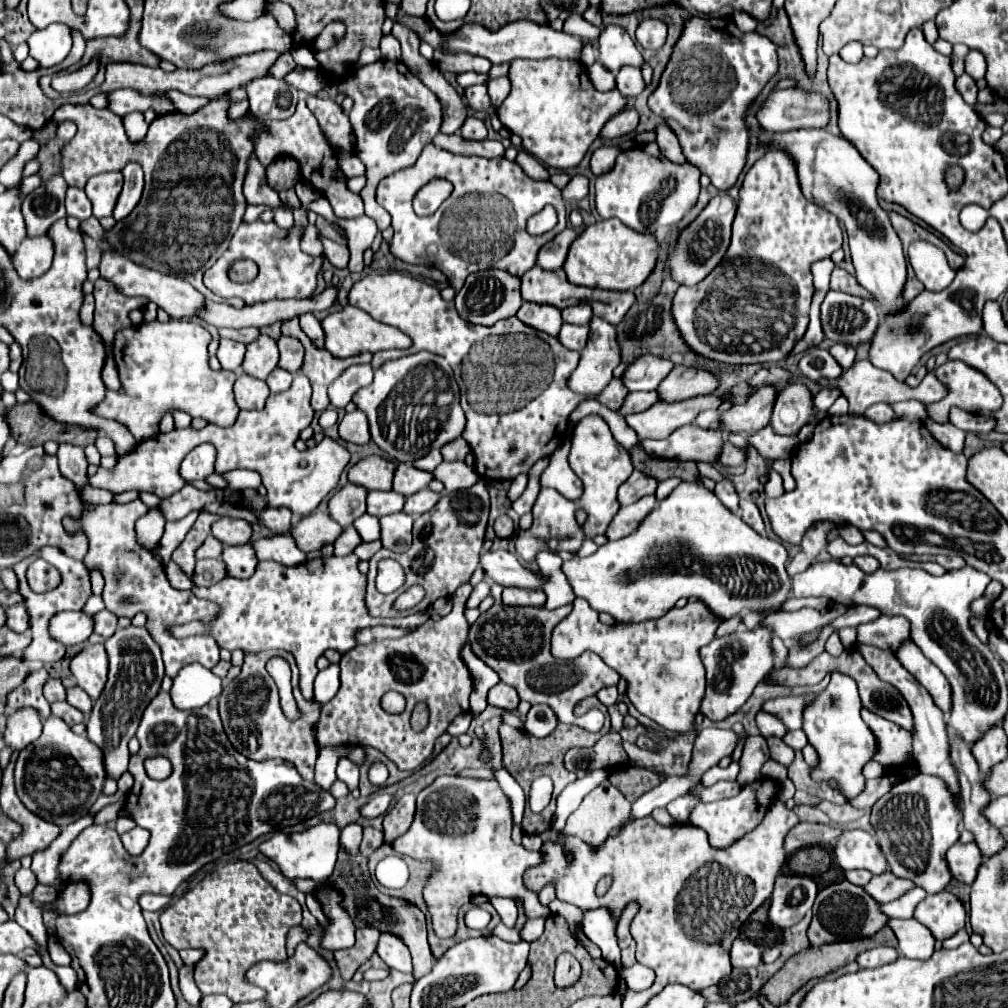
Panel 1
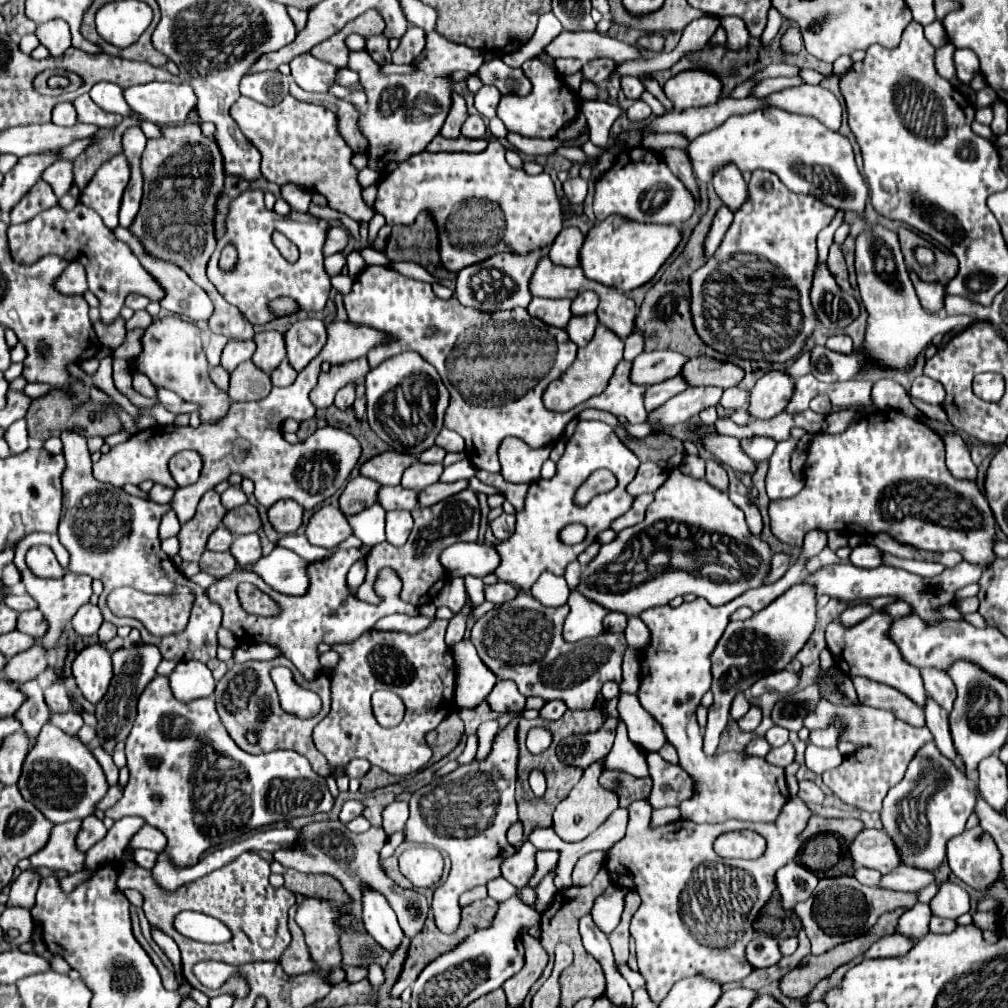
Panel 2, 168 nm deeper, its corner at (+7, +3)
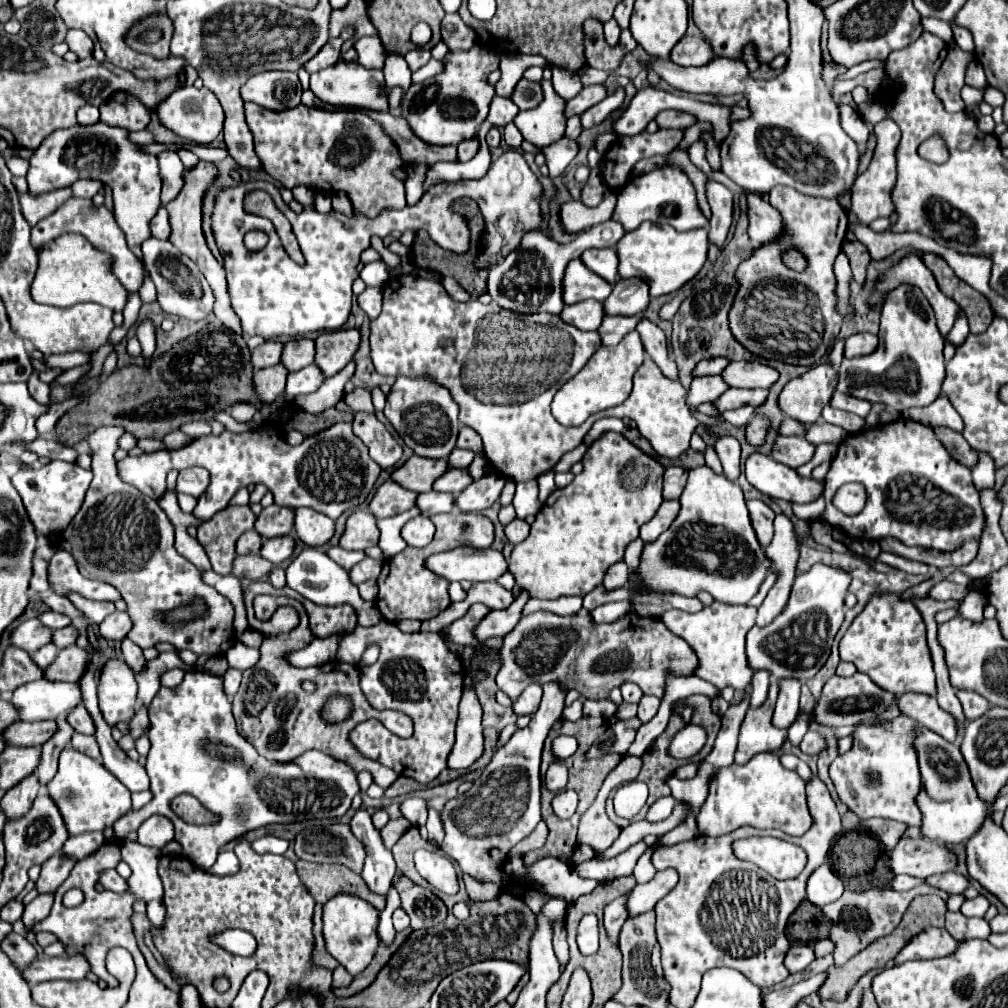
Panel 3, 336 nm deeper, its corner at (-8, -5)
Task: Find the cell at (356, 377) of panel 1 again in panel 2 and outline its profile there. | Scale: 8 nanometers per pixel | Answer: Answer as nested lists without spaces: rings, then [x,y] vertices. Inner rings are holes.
[[[349,382],[347,386],[343,386],[335,396],[335,406],[337,408],[351,408],[351,404],[355,400],[355,388],[357,388],[357,382]]]

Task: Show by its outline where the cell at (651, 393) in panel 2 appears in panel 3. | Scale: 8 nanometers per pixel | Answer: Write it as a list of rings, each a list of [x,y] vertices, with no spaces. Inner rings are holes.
[[[702,376],[694,378],[688,390],[688,406],[700,406],[702,402],[718,400],[728,390],[722,376]]]

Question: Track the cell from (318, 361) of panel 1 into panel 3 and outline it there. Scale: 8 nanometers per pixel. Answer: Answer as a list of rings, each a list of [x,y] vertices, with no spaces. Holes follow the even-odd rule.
[[[356,388],[352,394],[346,394],[344,400],[352,412],[372,412],[374,414],[374,406],[372,406],[372,398],[368,390]]]

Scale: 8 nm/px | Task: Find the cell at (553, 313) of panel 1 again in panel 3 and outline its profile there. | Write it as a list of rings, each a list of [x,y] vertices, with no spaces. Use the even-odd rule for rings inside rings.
[[[584,300],[580,304],[566,306],[560,318],[580,330],[598,330],[604,318],[604,304],[598,300]]]

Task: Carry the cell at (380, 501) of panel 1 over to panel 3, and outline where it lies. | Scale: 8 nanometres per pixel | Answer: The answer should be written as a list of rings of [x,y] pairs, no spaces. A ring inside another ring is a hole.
[[[426,492],[418,496],[418,508],[422,516],[434,516],[440,512],[452,512],[456,508],[454,504],[454,494],[444,494],[444,492]]]

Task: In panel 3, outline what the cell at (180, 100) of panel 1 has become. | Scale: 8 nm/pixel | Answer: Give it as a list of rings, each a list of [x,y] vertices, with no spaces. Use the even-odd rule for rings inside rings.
[[[246,102],[246,122],[254,134],[254,150],[262,164],[262,170],[270,174],[274,180],[278,180],[286,188],[294,186],[308,186],[318,192],[340,192],[344,190],[352,206],[358,212],[364,212],[366,216],[378,216],[384,208],[404,208],[406,206],[406,192],[404,182],[396,178],[392,172],[402,168],[402,158],[398,146],[394,140],[384,132],[380,122],[372,120],[364,112],[352,112],[352,110],[322,110],[322,108],[308,108],[304,104],[284,110],[284,112],[272,112],[268,108],[262,108],[254,102]],[[354,122],[354,130],[346,128],[346,124]]]

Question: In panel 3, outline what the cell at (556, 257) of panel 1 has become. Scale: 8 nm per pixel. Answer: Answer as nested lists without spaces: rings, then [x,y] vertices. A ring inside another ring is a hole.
[[[594,248],[592,252],[584,252],[582,260],[584,264],[588,264],[588,268],[592,268],[592,272],[602,276],[610,284],[618,280],[618,254],[614,248],[602,248],[602,250]]]

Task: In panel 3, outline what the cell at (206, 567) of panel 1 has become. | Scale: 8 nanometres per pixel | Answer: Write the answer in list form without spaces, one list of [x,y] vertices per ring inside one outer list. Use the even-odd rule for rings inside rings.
[[[238,556],[232,574],[236,578],[248,578],[248,580],[262,580],[270,574],[274,564],[270,560],[264,560],[262,556]]]

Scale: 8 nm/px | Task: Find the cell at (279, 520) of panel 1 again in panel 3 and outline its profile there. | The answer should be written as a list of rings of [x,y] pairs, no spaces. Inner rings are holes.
[[[296,508],[296,536],[308,546],[324,546],[336,532],[336,522],[312,508]]]

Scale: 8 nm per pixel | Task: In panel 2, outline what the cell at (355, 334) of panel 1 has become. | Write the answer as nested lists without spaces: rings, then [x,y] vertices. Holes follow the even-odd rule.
[[[333,320],[333,322],[327,322],[325,328],[327,328],[327,342],[325,342],[323,352],[297,374],[297,380],[291,386],[273,388],[269,396],[259,402],[231,404],[231,410],[227,412],[225,420],[217,424],[201,424],[197,428],[155,426],[149,430],[141,430],[133,434],[127,442],[121,442],[113,446],[107,454],[103,454],[101,460],[93,464],[93,476],[99,482],[105,482],[117,488],[123,484],[139,484],[143,480],[151,480],[167,488],[177,488],[167,468],[169,458],[181,450],[197,450],[203,458],[203,470],[201,470],[199,482],[185,486],[185,488],[177,488],[175,498],[173,498],[173,510],[175,514],[179,510],[181,524],[193,518],[201,496],[207,490],[211,490],[215,484],[227,480],[229,474],[241,474],[241,476],[251,478],[255,482],[257,502],[265,508],[269,508],[271,504],[283,498],[295,500],[305,510],[315,508],[317,504],[321,504],[323,500],[327,500],[329,496],[333,496],[337,490],[345,486],[349,472],[353,470],[353,466],[357,464],[361,456],[361,446],[351,434],[347,434],[345,430],[331,428],[331,426],[319,428],[305,442],[289,444],[281,434],[281,424],[287,418],[309,420],[315,414],[315,408],[309,402],[309,392],[317,384],[317,376],[319,376],[323,360],[349,362],[349,360],[365,356],[365,352],[369,352],[371,348],[391,340],[389,334],[377,328],[355,324],[349,320]],[[143,442],[145,442],[145,454],[141,452]]]

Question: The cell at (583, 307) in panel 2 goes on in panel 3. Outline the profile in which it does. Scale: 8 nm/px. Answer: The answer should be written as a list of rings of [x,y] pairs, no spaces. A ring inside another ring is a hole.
[[[622,278],[614,284],[612,294],[604,302],[606,314],[634,316],[642,314],[650,304],[650,286],[640,278]]]

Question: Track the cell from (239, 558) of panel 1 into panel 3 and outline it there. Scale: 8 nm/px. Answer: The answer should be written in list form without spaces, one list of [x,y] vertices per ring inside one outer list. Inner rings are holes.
[[[278,536],[278,538],[266,538],[264,544],[262,544],[262,550],[260,554],[274,562],[274,564],[280,564],[284,560],[288,560],[292,556],[296,548],[296,538],[294,536]]]

